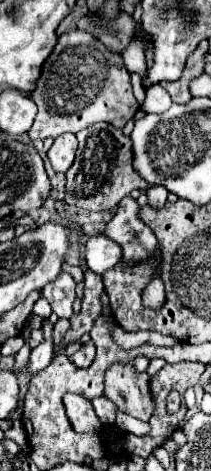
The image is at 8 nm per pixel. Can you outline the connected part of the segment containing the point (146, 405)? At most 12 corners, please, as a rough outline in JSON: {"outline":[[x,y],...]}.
{"outline":[[113,365],[105,397],[119,411],[149,421],[155,397],[147,373]]}

